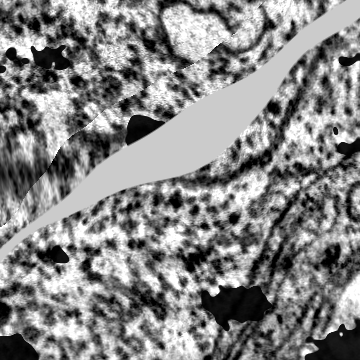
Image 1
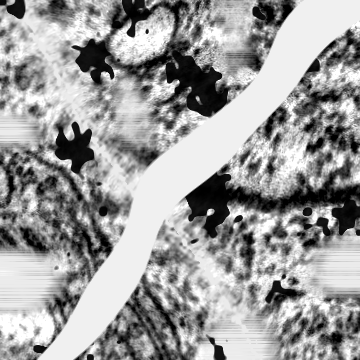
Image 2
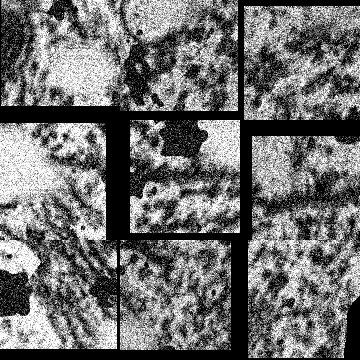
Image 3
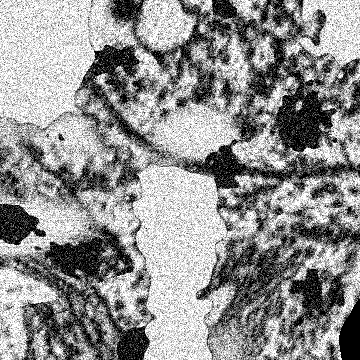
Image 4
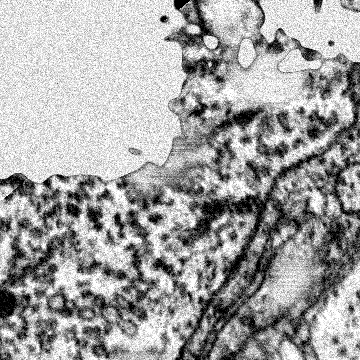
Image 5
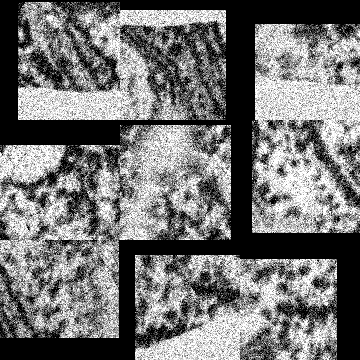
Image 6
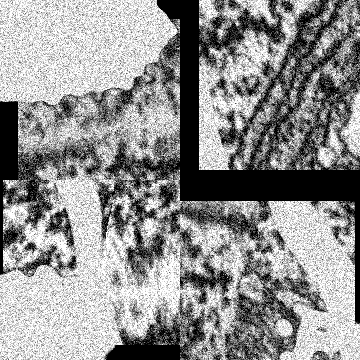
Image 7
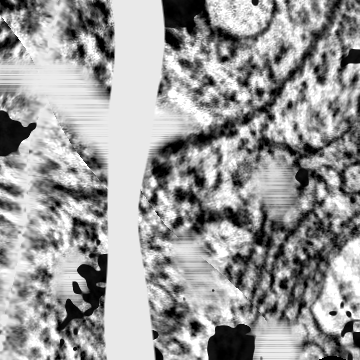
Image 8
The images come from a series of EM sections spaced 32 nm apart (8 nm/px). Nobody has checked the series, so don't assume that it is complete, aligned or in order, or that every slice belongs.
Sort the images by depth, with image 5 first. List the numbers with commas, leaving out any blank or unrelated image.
5, 2, 1, 3, 8, 7, 6, 4

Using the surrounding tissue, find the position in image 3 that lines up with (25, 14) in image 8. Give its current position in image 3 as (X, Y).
(321, 49)

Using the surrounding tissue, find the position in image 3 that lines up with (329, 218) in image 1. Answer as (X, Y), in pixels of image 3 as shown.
(39, 207)

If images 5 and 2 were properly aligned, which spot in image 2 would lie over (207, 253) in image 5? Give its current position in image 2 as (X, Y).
(174, 274)

